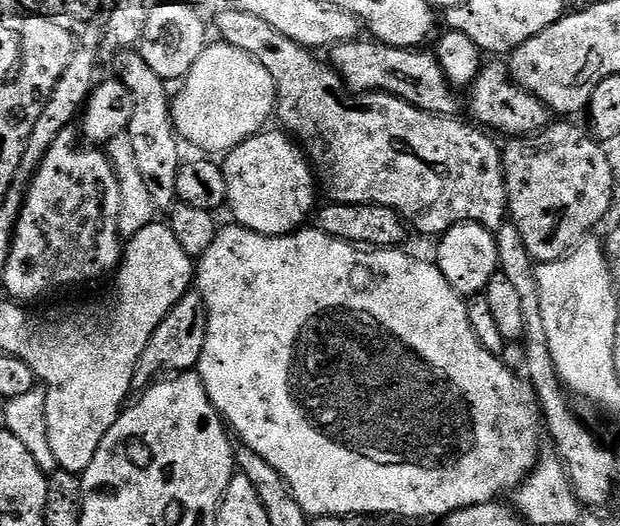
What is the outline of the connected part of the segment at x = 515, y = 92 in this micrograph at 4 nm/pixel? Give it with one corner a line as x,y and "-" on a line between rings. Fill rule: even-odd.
490,63
483,67
482,72
476,78
476,82
468,90
470,112
475,116
473,119
483,129
489,130
491,133
503,132
503,137
506,138
533,136
535,132
542,131
547,124
551,123
552,113
550,109
545,108
535,96
525,92
510,77
510,69
505,63

